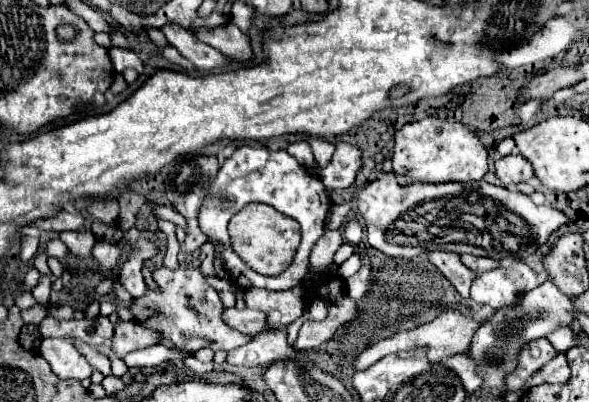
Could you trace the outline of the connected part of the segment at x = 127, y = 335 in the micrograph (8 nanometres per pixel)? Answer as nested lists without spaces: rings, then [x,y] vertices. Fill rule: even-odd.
[[[119,322],[111,340],[111,350],[115,352],[115,356],[125,358],[129,352],[157,344],[159,338],[161,336],[157,332],[143,328],[139,322]]]

